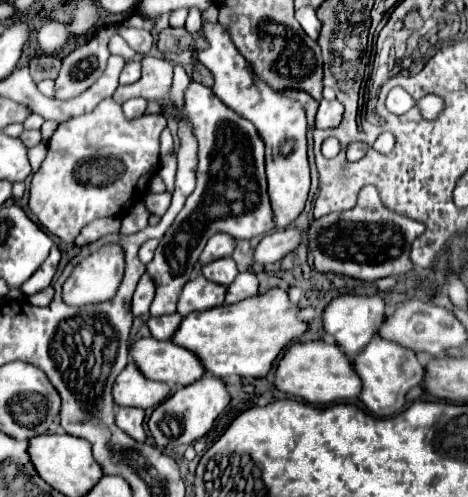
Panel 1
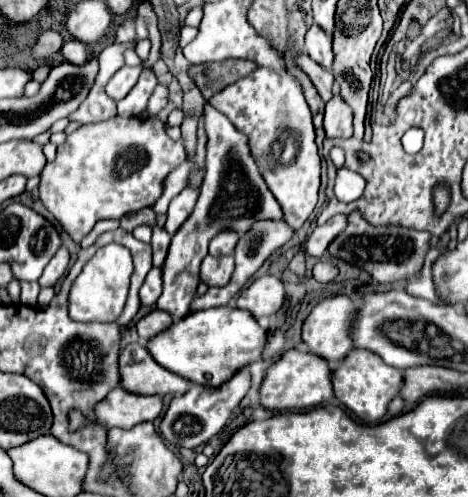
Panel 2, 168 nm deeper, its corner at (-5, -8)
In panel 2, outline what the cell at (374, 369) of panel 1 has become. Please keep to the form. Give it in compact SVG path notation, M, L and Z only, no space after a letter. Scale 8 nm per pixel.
M355 348L353 354L349 354L349 358L345 358L341 366L335 368L335 374L333 374L337 400L367 424L379 424L385 420L389 402L401 392L403 380L405 380L403 372L399 368L387 366L377 354L369 350L359 350L359 348Z

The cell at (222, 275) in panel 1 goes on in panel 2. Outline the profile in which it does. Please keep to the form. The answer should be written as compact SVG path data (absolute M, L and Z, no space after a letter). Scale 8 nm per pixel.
M205 256L201 264L201 280L207 286L227 286L233 276L233 270L235 270L233 256L225 256L225 258Z

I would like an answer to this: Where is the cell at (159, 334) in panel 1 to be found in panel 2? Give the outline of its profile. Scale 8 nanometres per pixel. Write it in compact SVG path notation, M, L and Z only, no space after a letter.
M153 310L151 314L147 314L145 318L141 318L141 320L137 322L139 342L141 342L141 344L145 344L145 342L153 340L157 334L165 332L171 324L173 324L173 318L171 318L167 312Z

